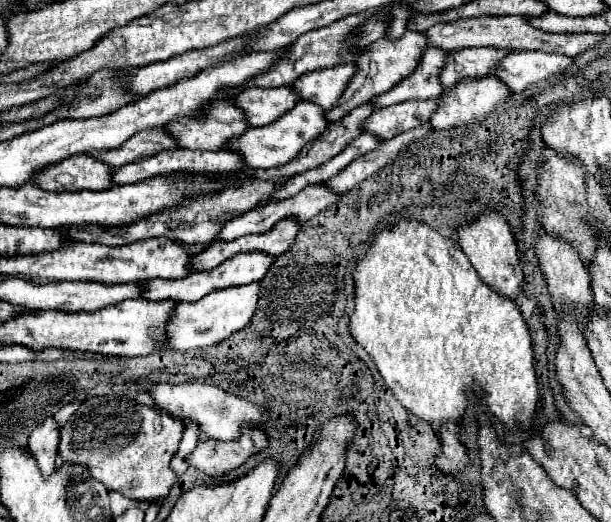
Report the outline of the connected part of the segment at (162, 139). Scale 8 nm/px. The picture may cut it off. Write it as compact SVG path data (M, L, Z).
M146 129L146 133L136 133L134 137L130 137L130 141L122 145L122 149L110 149L110 153L90 153L90 157L102 157L106 165L122 167L140 157L156 155L166 149L178 149L172 137L162 133L160 129Z

